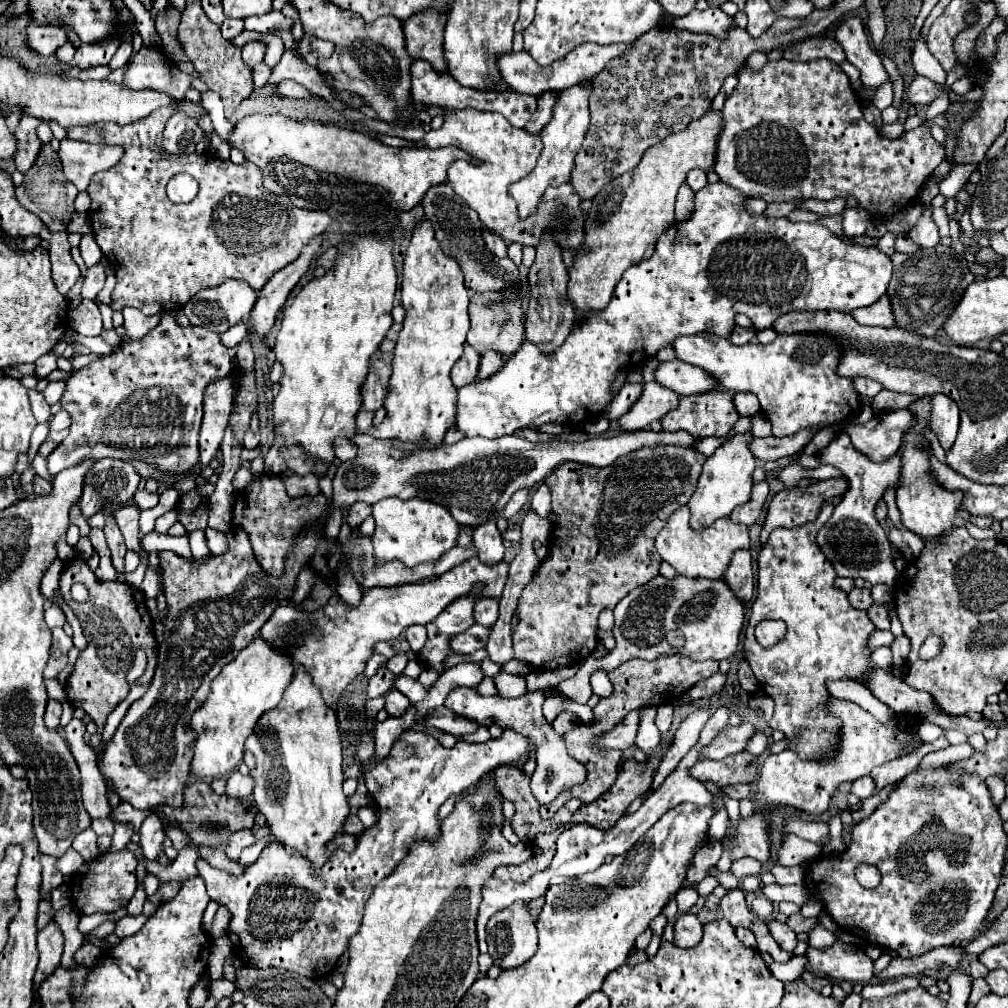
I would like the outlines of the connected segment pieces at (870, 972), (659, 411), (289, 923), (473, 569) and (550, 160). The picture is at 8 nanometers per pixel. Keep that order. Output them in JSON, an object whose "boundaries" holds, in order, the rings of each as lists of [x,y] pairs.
{"boundaries":[[[[838,943],[828,949],[808,949],[806,959],[834,980],[866,983],[874,977],[874,961],[855,945]]],[[[656,381],[646,383],[642,397],[634,403],[634,407],[630,409],[630,413],[626,413],[626,417],[620,417],[620,425],[626,431],[638,431],[648,427],[652,421],[662,419],[668,411],[678,407],[678,399],[680,395]]],[[[408,729],[400,735],[400,739],[394,743],[390,753],[384,759],[378,759],[372,763],[372,769],[364,775],[366,789],[372,795],[378,811],[378,823],[366,833],[358,835],[358,845],[354,853],[346,853],[338,849],[334,857],[322,867],[322,873],[318,879],[310,873],[310,861],[304,857],[288,855],[282,845],[272,843],[264,847],[258,861],[244,869],[240,877],[234,877],[226,871],[210,867],[204,859],[198,859],[198,871],[200,877],[208,885],[210,899],[220,901],[230,911],[230,927],[228,927],[228,939],[232,941],[232,953],[246,965],[254,969],[268,969],[268,967],[280,967],[286,971],[294,971],[298,975],[310,977],[310,979],[324,979],[330,973],[338,959],[348,951],[348,939],[358,931],[362,923],[362,913],[368,897],[372,895],[374,887],[386,879],[396,865],[404,859],[414,839],[436,839],[440,833],[440,823],[436,819],[438,809],[442,803],[466,791],[470,785],[478,783],[488,771],[492,771],[498,765],[516,765],[518,761],[528,757],[530,747],[526,745],[526,737],[520,733],[514,733],[510,729],[504,731],[500,739],[490,739],[486,743],[466,743],[458,741],[452,749],[446,749],[438,743],[436,737],[432,737],[426,731]]],[[[472,557],[468,561],[464,561],[462,565],[446,571],[440,577],[434,577],[430,581],[422,581],[422,583],[408,583],[408,585],[400,585],[400,587],[374,587],[368,589],[364,593],[364,599],[358,607],[350,607],[346,609],[346,603],[334,593],[328,603],[322,609],[316,611],[302,611],[290,605],[280,605],[272,617],[264,623],[264,627],[258,631],[258,637],[262,637],[272,649],[276,649],[278,653],[284,653],[292,659],[294,665],[302,665],[306,669],[306,673],[314,679],[314,685],[322,691],[322,697],[326,701],[326,705],[334,707],[338,703],[338,699],[342,697],[342,693],[346,691],[346,687],[364,671],[366,661],[372,657],[374,653],[374,645],[378,641],[394,641],[396,637],[400,637],[400,633],[404,633],[406,627],[410,625],[426,625],[430,623],[434,617],[438,617],[442,613],[442,609],[446,609],[446,605],[450,605],[450,601],[470,593],[470,589],[474,587],[474,583],[484,583],[486,589],[482,591],[482,597],[500,597],[504,583],[508,577],[508,565],[502,561],[502,565],[482,565],[478,561],[478,557]]],[[[584,85],[568,87],[560,93],[560,97],[554,105],[552,119],[540,133],[540,139],[542,139],[544,147],[540,151],[540,157],[538,157],[538,163],[536,163],[534,171],[528,173],[524,179],[516,181],[514,185],[510,185],[510,195],[518,203],[518,217],[520,219],[526,219],[528,215],[538,211],[538,203],[540,203],[546,187],[558,187],[558,185],[570,181],[570,171],[574,167],[574,157],[576,157],[576,153],[582,145],[582,137],[586,135],[586,129],[588,129],[588,123],[590,123],[588,95],[590,95],[590,87],[584,87]]]]}

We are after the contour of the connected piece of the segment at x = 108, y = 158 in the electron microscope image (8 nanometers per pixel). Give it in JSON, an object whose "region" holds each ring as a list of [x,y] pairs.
{"region":[[[72,139],[60,143],[60,161],[64,177],[76,185],[78,191],[86,191],[94,173],[114,167],[122,159],[122,147],[116,145],[90,145]]]}

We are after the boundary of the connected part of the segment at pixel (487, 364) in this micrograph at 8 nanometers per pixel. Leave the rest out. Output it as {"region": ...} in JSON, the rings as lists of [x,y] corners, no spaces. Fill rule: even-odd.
{"region":[[[486,351],[486,353],[482,355],[482,361],[480,361],[480,373],[478,373],[476,381],[482,379],[482,377],[490,377],[490,375],[496,373],[502,365],[504,365],[504,359],[502,359],[500,353],[496,353],[496,351]]]}

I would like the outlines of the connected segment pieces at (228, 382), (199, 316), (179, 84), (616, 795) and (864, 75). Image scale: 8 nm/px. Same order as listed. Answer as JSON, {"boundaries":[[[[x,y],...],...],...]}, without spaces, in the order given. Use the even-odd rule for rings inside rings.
{"boundaries":[[[[232,377],[216,381],[206,389],[204,397],[204,419],[200,429],[200,467],[210,465],[216,457],[224,431],[228,427],[228,417],[232,413]]],[[[230,279],[218,287],[210,287],[210,289],[202,289],[200,293],[196,293],[188,303],[186,307],[182,309],[184,315],[190,319],[192,325],[200,325],[200,327],[206,327],[210,331],[216,331],[216,333],[224,333],[228,327],[236,325],[238,321],[246,321],[252,307],[256,303],[256,291],[246,285],[246,281],[240,281],[240,279]]],[[[142,49],[130,59],[130,67],[124,75],[124,85],[132,89],[158,89],[174,95],[174,99],[184,99],[184,93],[192,77],[182,73],[170,57],[160,49]]],[[[664,749],[658,751],[658,753],[654,753],[652,759],[650,759],[646,765],[640,765],[640,763],[636,763],[634,759],[624,761],[624,763],[620,765],[620,769],[618,769],[618,777],[616,777],[614,785],[612,785],[602,797],[598,797],[596,801],[592,801],[592,803],[588,803],[588,805],[582,805],[582,807],[574,813],[572,821],[590,821],[590,823],[596,825],[598,829],[612,829],[612,827],[616,825],[616,821],[626,813],[628,803],[632,803],[638,795],[644,795],[644,793],[650,791],[652,777],[654,777],[654,773],[656,773],[656,769],[658,769],[658,761],[660,761],[662,755],[664,755]]],[[[850,17],[844,21],[844,25],[838,27],[836,41],[842,45],[846,61],[850,61],[860,71],[860,81],[864,89],[876,91],[888,81],[888,73],[876,51],[870,49],[864,25],[858,17]]]]}

